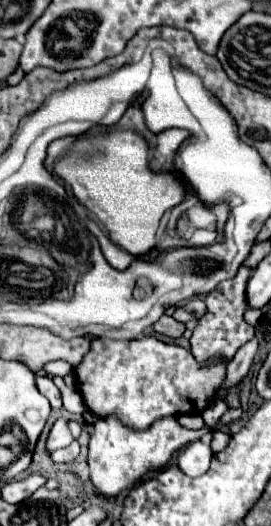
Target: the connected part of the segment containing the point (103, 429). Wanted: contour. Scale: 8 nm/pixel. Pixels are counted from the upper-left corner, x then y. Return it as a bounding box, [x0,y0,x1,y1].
[88,416,210,498]

